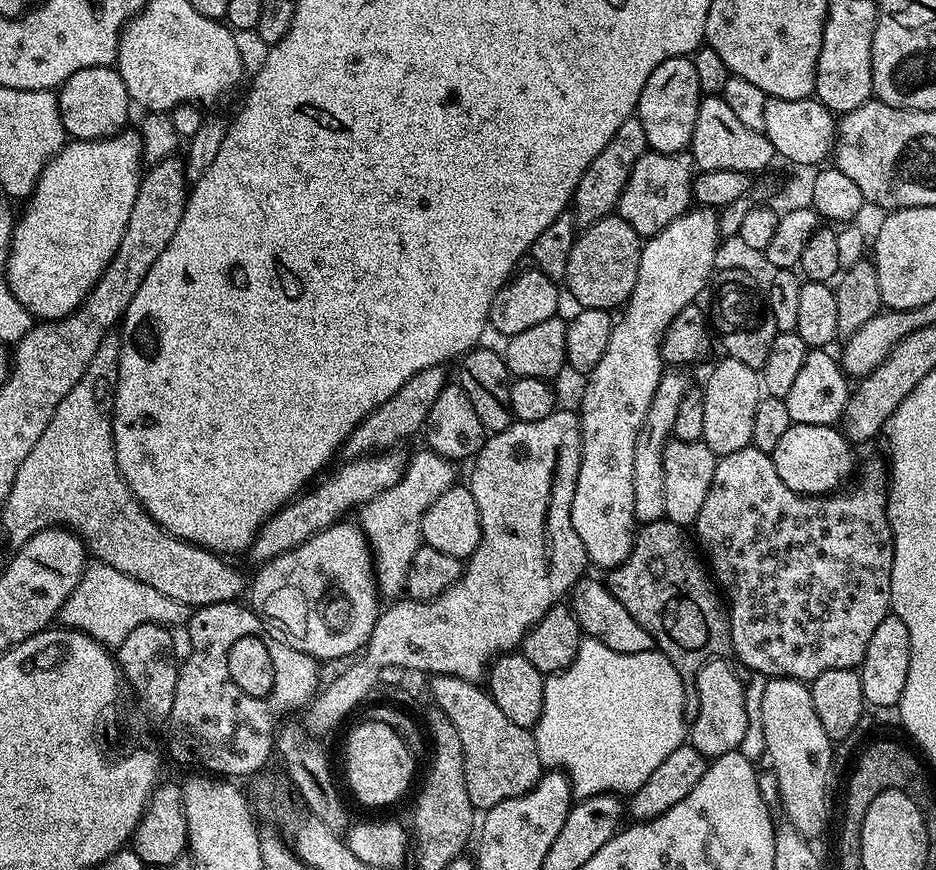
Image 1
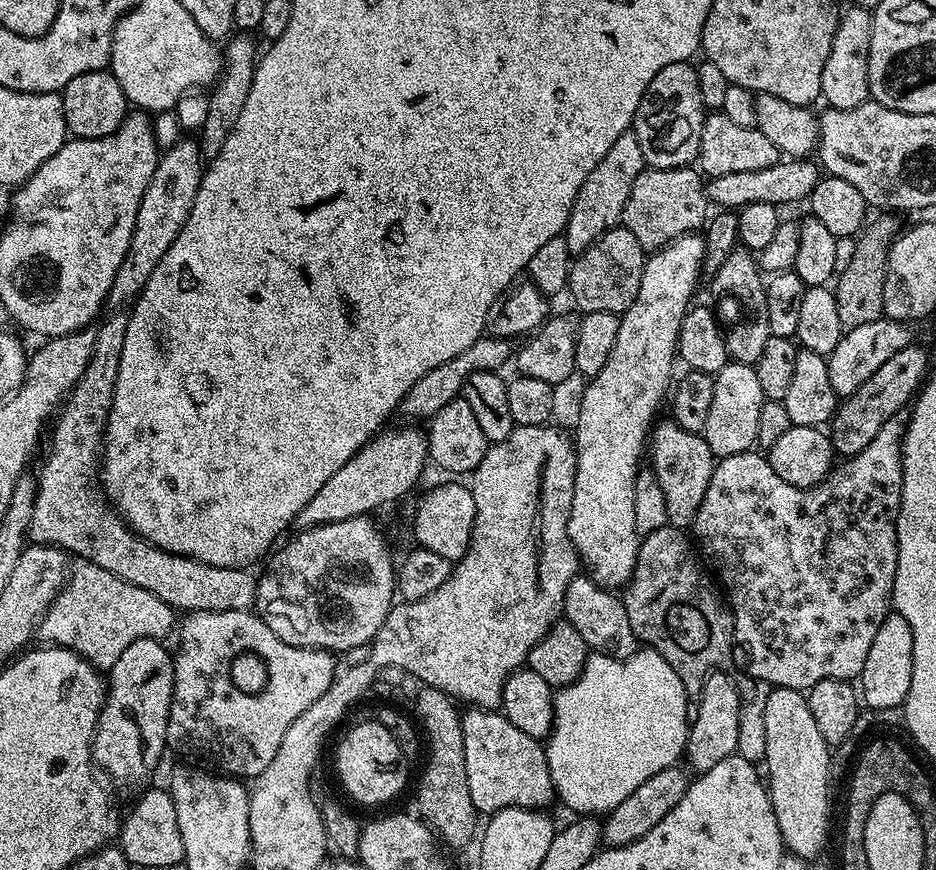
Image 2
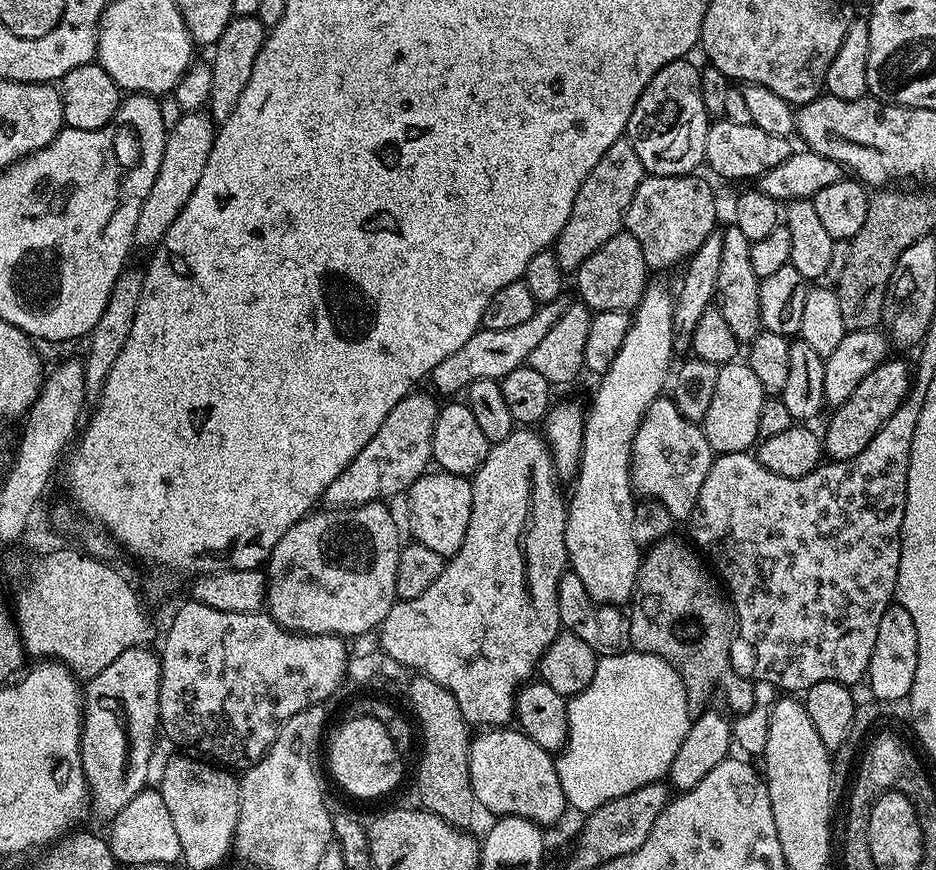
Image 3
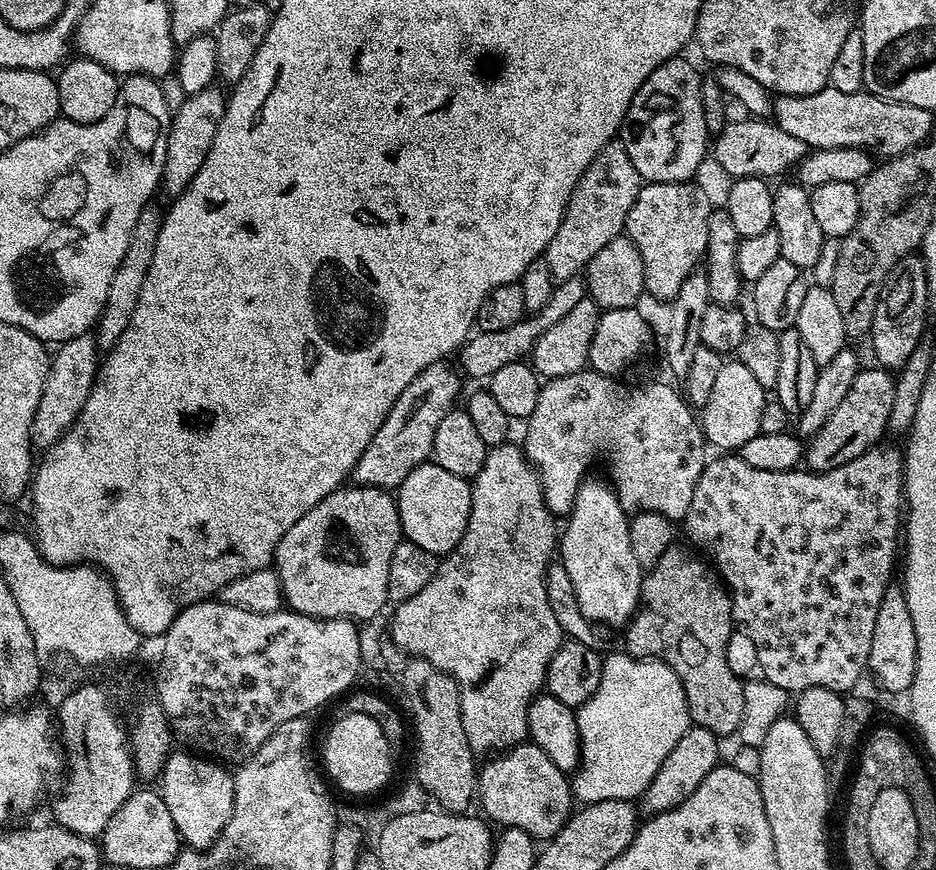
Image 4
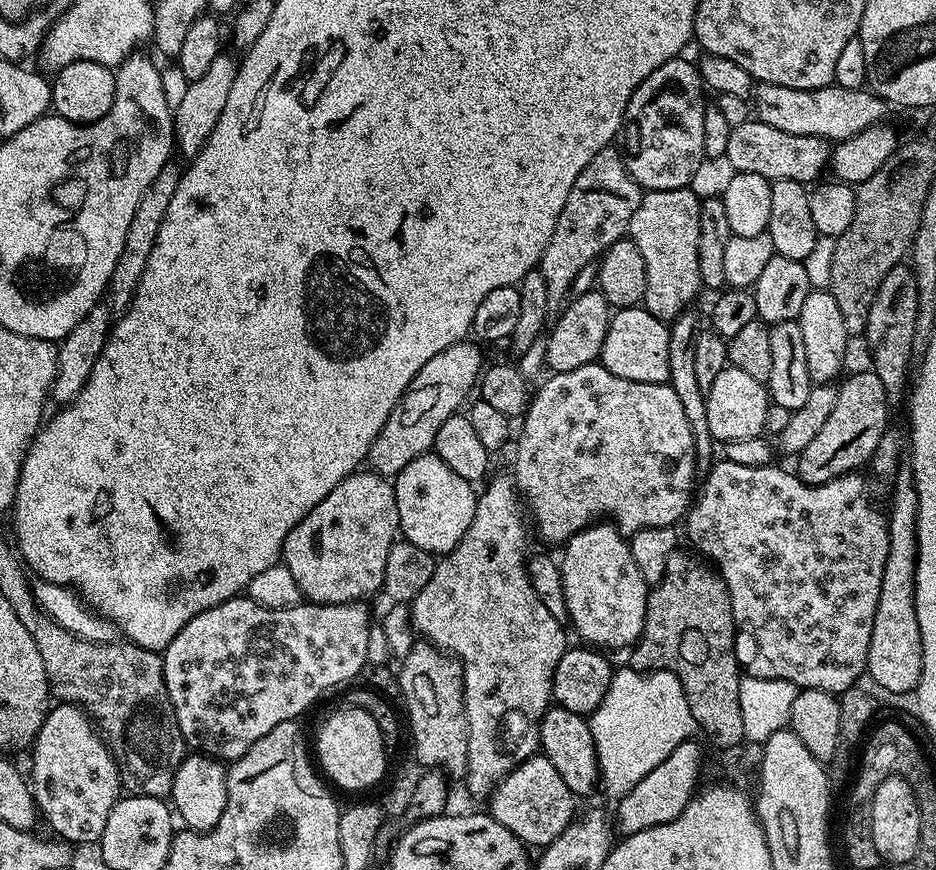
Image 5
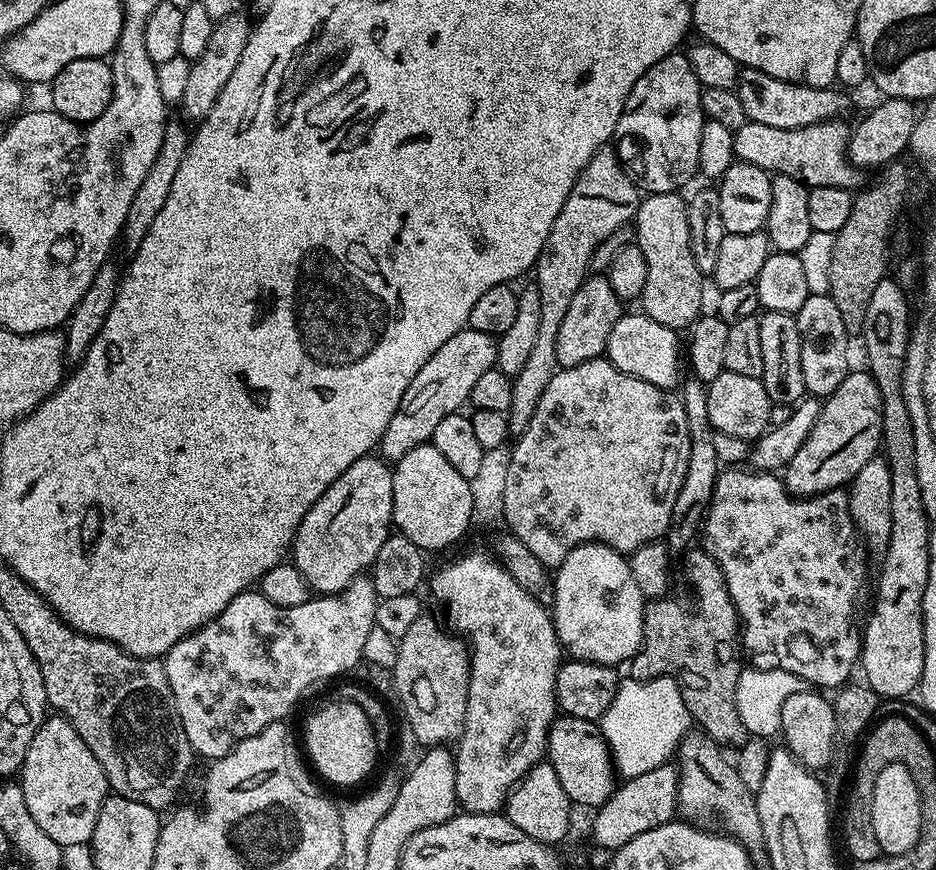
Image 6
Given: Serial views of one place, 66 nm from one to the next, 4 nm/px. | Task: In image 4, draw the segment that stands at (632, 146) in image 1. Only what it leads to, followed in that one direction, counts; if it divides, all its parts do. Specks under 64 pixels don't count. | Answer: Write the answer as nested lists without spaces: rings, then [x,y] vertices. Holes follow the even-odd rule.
[[[623,143],[607,144],[594,158],[594,162],[590,162],[578,186],[574,186],[564,217],[558,226],[558,234],[550,238],[548,248],[544,251],[542,258],[553,281],[559,282],[581,275],[591,259],[608,242],[624,232],[630,206],[634,206],[634,198],[638,198],[641,187],[638,170],[634,170],[634,162],[630,162],[630,154],[626,154]]]

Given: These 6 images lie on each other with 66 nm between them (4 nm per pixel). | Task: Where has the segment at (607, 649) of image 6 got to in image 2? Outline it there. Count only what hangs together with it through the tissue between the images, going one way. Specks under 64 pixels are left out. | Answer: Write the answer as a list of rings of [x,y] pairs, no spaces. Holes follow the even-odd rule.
[[[685,234],[677,240],[671,240],[664,247],[656,249],[644,261],[644,269],[642,270],[642,278],[638,287],[637,300],[633,302],[623,315],[620,316],[620,325],[618,326],[618,334],[614,338],[614,346],[608,355],[606,366],[602,366],[602,370],[598,370],[596,376],[591,377],[587,381],[588,384],[584,388],[584,397],[580,400],[580,409],[576,412],[576,436],[574,432],[574,447],[576,449],[576,477],[574,478],[574,498],[570,506],[570,514],[568,515],[568,533],[572,539],[572,545],[576,547],[576,555],[580,557],[580,563],[583,571],[592,577],[596,584],[609,590],[623,589],[624,585],[632,578],[632,571],[636,565],[638,558],[638,550],[640,549],[641,535],[634,526],[634,482],[638,465],[641,463],[640,451],[645,451],[646,441],[650,436],[650,429],[653,427],[654,421],[657,419],[656,407],[660,403],[665,403],[666,397],[670,392],[670,385],[673,383],[672,376],[672,356],[677,355],[676,339],[680,333],[680,323],[684,320],[684,316],[688,313],[690,305],[693,303],[692,294],[696,290],[696,283],[702,280],[702,269],[704,267],[704,238],[700,234]]]

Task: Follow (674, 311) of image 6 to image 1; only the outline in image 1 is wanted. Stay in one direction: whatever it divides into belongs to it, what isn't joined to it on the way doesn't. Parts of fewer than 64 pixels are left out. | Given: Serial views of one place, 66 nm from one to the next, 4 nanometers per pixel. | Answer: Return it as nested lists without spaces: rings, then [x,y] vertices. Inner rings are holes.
[[[647,151],[634,162],[628,175],[618,214],[630,224],[641,238],[657,236],[670,222],[674,222],[693,207],[692,182],[694,165],[687,151],[674,154]]]

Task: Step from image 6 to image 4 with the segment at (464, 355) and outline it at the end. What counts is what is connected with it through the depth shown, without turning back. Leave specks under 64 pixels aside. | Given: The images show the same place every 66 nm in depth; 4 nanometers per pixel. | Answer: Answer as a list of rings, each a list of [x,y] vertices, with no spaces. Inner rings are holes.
[[[441,362],[431,364],[394,402],[386,422],[378,426],[378,434],[362,450],[362,458],[354,466],[351,479],[357,485],[366,488],[382,488],[385,490],[395,490],[400,487],[401,482],[418,465],[425,463],[431,457],[432,447],[434,446],[434,430],[438,422],[447,412],[453,411],[456,395],[460,392],[461,373],[451,368],[451,363]]]

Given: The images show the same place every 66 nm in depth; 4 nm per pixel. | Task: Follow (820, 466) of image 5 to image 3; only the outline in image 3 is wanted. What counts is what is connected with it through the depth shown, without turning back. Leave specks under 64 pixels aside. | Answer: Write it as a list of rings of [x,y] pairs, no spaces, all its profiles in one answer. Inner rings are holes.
[[[889,358],[884,363],[878,365],[862,382],[858,382],[858,390],[842,402],[831,413],[832,417],[828,420],[828,429],[822,432],[822,452],[828,460],[849,460],[854,458],[854,454],[862,454],[866,446],[870,446],[870,438],[878,434],[880,427],[885,420],[898,410],[898,406],[908,396],[910,387],[910,368],[900,360]]]

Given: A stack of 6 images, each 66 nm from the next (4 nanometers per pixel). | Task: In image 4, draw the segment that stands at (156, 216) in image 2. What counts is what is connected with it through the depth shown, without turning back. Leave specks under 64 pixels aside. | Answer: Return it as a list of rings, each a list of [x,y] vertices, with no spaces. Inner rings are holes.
[[[213,86],[206,90],[198,90],[198,94],[193,96],[185,95],[184,100],[181,99],[172,112],[162,181],[163,191],[168,191],[169,197],[181,196],[186,186],[190,186],[194,174],[202,170],[202,162],[206,162],[206,154],[210,154],[210,146],[214,142],[214,134],[218,134],[218,122],[222,122],[226,103],[225,93],[220,93],[218,88]]]

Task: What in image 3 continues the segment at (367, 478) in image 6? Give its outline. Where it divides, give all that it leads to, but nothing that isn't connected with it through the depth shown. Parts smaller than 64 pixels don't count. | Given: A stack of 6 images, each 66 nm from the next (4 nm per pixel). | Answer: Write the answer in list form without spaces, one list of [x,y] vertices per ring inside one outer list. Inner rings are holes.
[[[384,502],[343,510],[313,511],[299,520],[270,554],[266,565],[266,611],[294,632],[353,638],[379,629],[396,605],[400,528]]]

